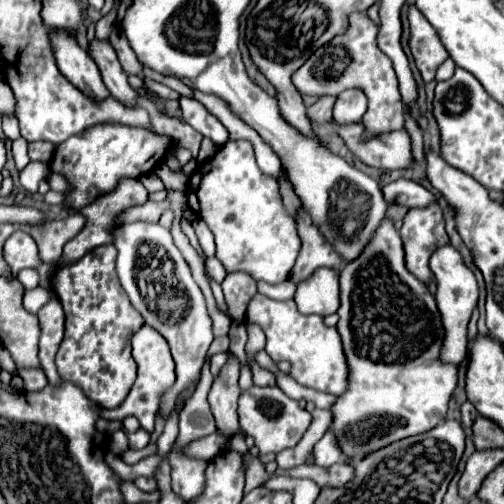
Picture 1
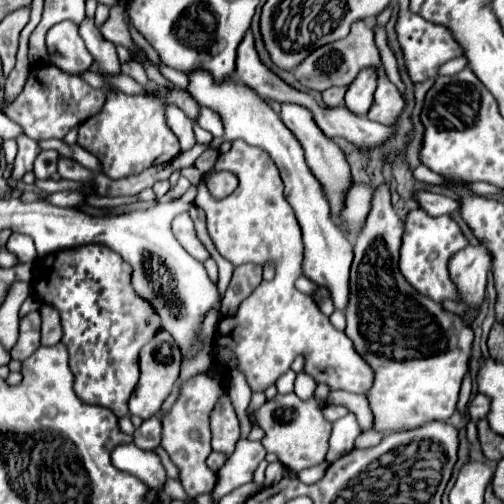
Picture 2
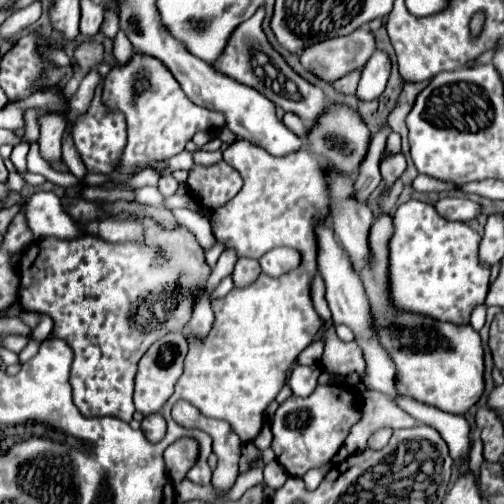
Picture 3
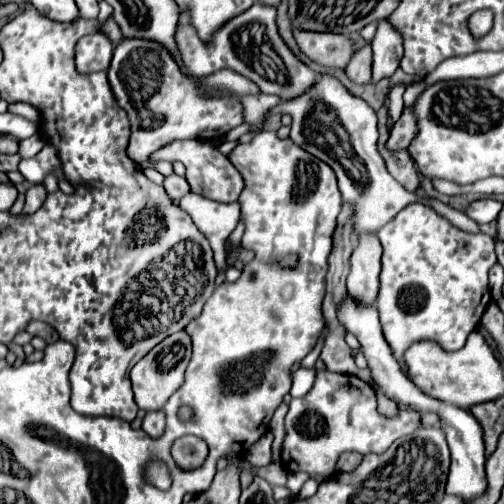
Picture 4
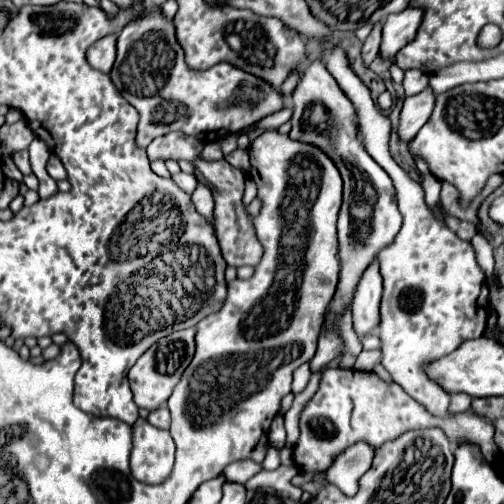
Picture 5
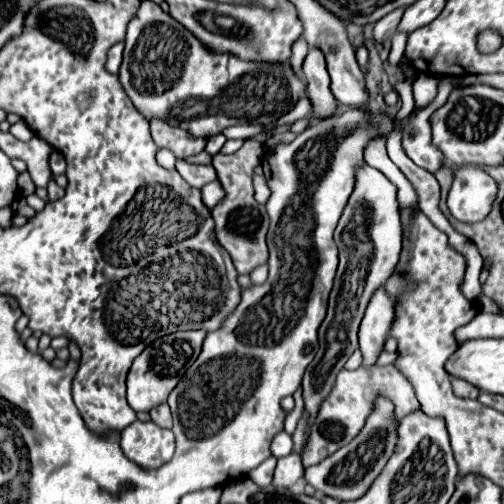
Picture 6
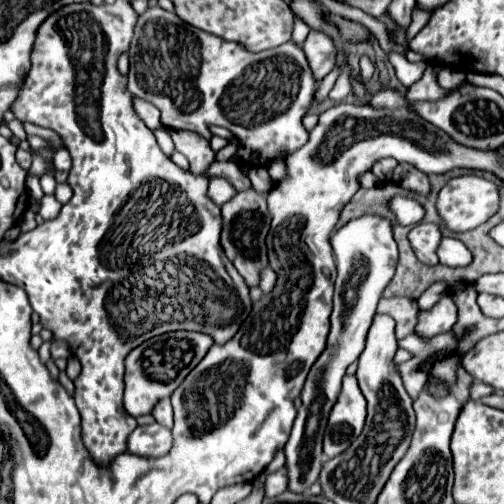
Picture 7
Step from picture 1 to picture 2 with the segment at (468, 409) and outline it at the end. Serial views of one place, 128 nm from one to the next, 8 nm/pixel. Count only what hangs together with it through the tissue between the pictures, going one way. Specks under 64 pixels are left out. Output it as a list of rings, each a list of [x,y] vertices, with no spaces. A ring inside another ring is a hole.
[[[476,394],[474,400],[470,402],[470,418],[472,418],[472,420],[486,418],[488,410],[490,410],[490,400],[488,400],[488,396],[484,396],[484,394]]]

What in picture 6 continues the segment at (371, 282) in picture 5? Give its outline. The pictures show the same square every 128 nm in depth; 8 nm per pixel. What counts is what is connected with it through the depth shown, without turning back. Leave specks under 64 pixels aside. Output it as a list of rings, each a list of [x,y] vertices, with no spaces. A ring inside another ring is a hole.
[[[380,288],[364,314],[360,326],[360,350],[362,350],[362,366],[376,366],[378,356],[384,352],[384,342],[390,334],[390,326],[394,320],[394,304],[386,296],[384,288]]]

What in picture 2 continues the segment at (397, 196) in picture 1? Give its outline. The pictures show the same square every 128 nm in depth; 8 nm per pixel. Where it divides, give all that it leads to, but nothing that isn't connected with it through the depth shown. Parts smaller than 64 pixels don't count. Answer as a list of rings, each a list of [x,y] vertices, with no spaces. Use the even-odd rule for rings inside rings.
[[[418,192],[416,200],[420,204],[420,208],[424,208],[430,216],[444,216],[444,214],[454,214],[460,210],[460,202],[450,198],[450,196],[442,196],[442,194],[434,194],[434,192]]]

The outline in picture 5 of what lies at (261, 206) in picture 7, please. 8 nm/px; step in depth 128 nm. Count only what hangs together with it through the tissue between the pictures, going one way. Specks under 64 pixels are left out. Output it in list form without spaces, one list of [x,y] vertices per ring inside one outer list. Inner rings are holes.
[[[216,160],[208,164],[208,176],[200,176],[200,172],[196,172],[198,182],[212,186],[214,192],[214,200],[216,200],[216,208],[214,208],[214,226],[216,226],[216,236],[224,254],[224,260],[228,262],[228,266],[240,268],[240,266],[256,266],[260,256],[264,254],[262,244],[256,240],[256,230],[252,224],[252,216],[246,210],[246,204],[242,202],[244,196],[244,182],[246,176],[236,170],[228,160]]]

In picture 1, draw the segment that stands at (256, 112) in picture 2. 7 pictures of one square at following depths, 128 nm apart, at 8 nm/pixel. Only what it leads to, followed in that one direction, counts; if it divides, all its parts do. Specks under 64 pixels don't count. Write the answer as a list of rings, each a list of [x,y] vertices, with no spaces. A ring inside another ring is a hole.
[[[302,204],[296,212],[296,224],[298,224],[302,248],[290,272],[290,278],[294,278],[294,282],[298,284],[300,280],[306,280],[308,276],[312,276],[316,268],[332,268],[334,272],[340,272],[344,266],[344,260],[340,260],[340,256],[332,252],[332,244],[328,244],[328,240],[324,240],[324,236],[316,232],[316,224],[308,220],[308,212],[304,212]]]

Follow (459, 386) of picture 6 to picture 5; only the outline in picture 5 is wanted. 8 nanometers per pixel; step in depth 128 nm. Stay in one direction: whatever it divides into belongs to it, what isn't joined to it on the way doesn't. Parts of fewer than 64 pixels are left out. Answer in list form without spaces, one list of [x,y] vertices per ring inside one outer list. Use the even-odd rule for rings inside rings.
[[[464,392],[452,394],[452,410],[454,412],[466,412],[466,410],[470,410],[470,402],[472,402],[472,398],[468,394],[464,394]]]

